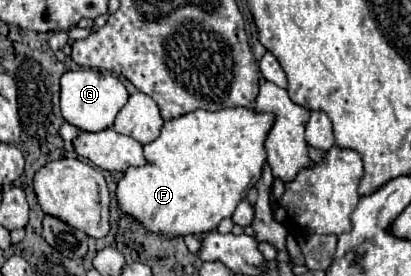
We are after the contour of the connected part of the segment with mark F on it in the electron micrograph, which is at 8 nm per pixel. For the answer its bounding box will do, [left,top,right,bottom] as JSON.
[117,108,271,238]

